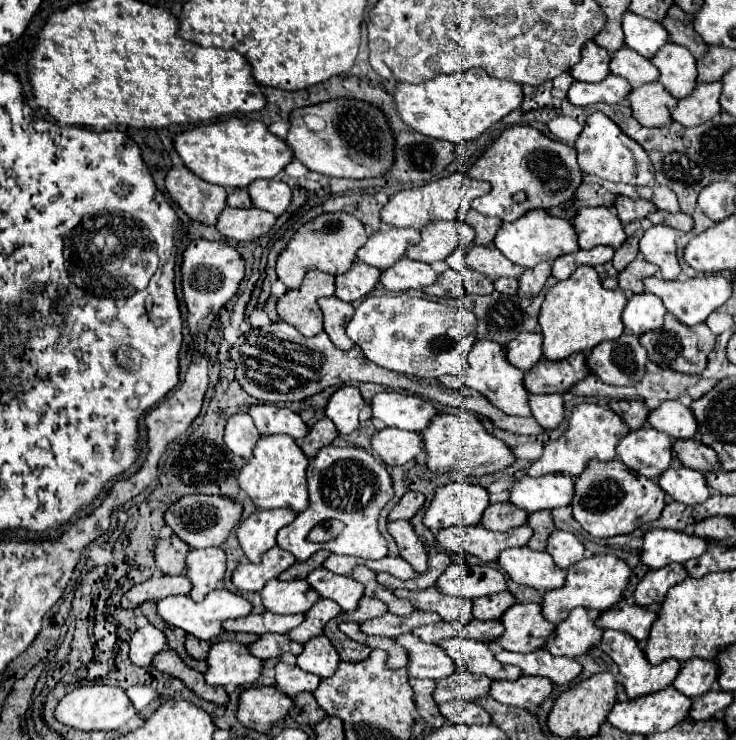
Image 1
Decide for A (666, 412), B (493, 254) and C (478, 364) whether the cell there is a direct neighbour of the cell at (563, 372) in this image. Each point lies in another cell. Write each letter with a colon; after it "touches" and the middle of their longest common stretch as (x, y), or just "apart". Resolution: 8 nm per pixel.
A: apart
B: apart
C: touches (526, 386)

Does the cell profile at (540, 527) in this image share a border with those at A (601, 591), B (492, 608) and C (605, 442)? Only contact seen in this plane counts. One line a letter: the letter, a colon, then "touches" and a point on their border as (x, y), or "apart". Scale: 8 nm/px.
A: apart
B: apart
C: apart

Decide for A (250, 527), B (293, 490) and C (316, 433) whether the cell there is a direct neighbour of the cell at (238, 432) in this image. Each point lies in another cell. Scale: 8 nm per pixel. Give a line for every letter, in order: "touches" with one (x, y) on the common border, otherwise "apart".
A: apart
B: touches (256, 443)
C: apart

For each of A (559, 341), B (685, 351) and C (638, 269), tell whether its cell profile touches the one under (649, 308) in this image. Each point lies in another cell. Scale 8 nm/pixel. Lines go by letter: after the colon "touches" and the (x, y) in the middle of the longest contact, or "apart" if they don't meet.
A: touches (622, 313)
B: touches (656, 329)
C: touches (637, 293)

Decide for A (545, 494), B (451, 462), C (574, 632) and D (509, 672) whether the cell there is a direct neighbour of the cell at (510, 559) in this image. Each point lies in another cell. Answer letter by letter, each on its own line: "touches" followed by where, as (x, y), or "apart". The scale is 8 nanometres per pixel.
A: apart
B: apart
C: apart
D: apart

